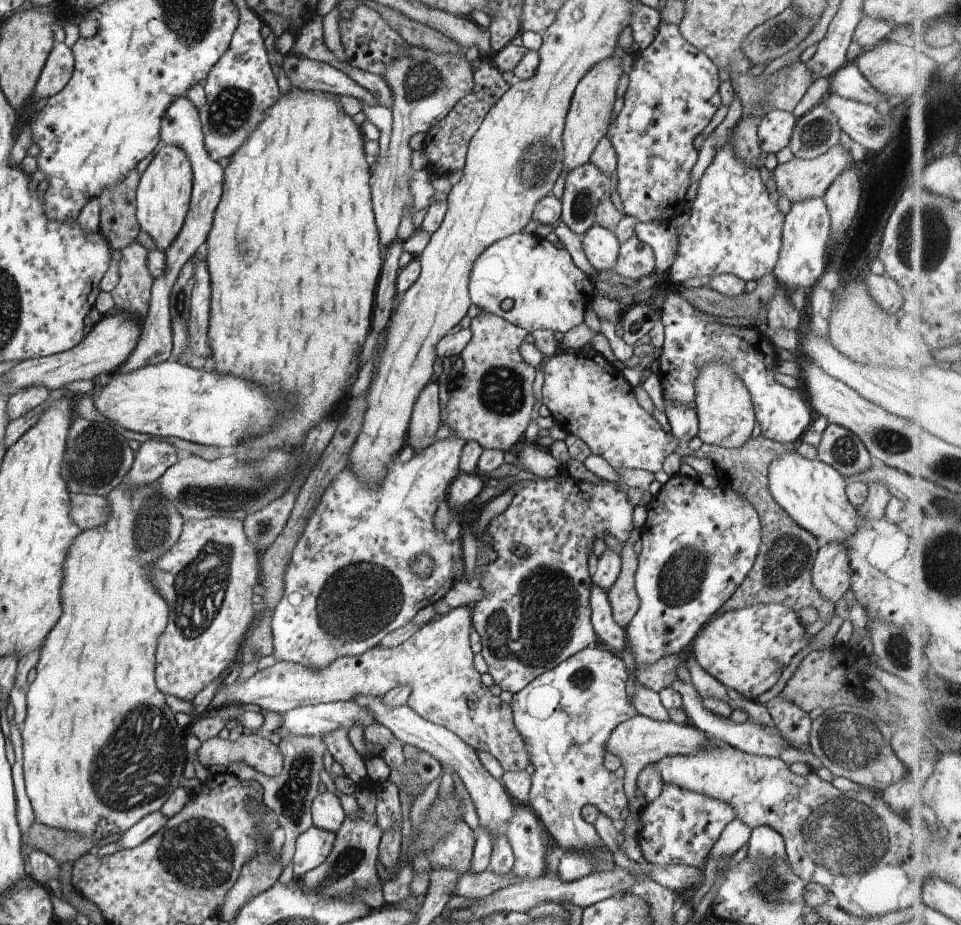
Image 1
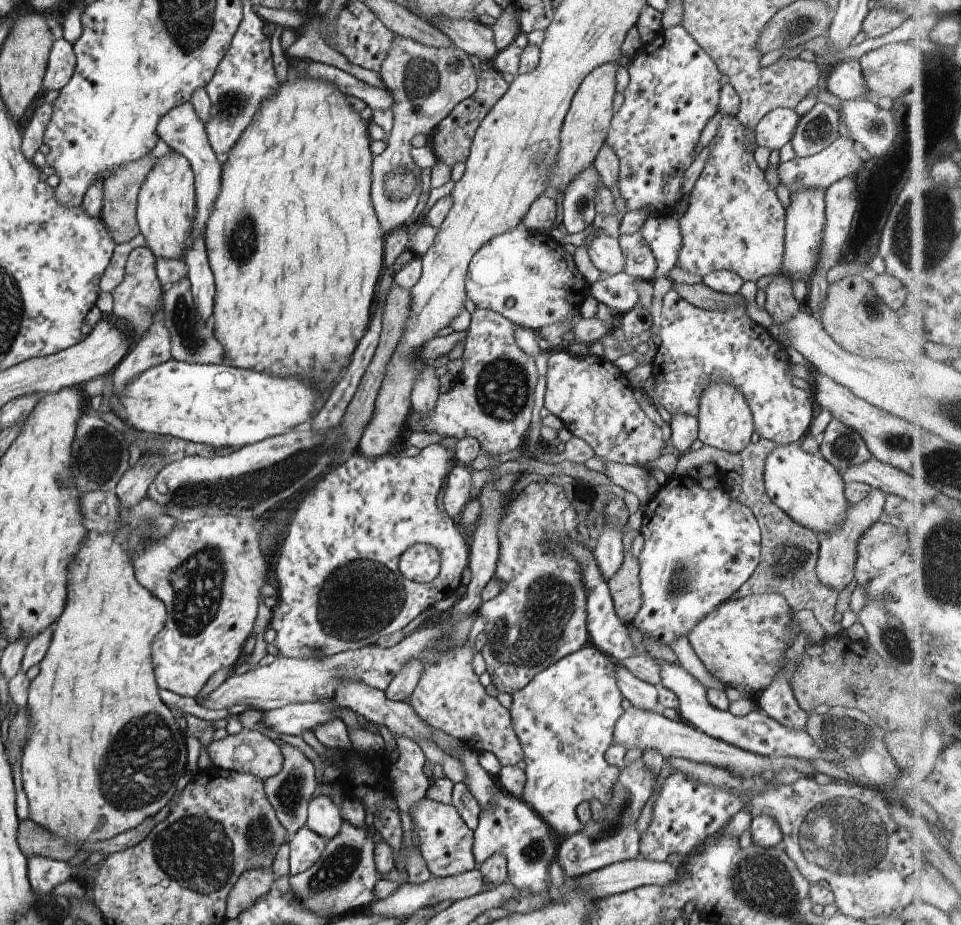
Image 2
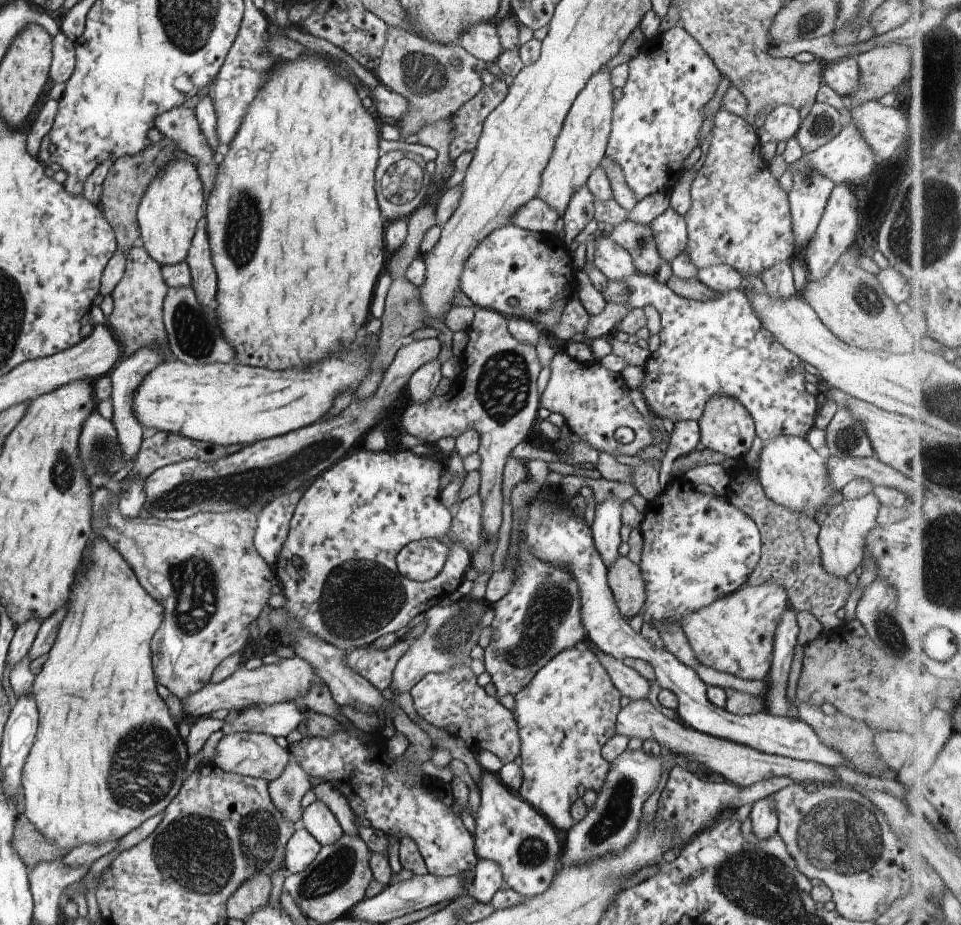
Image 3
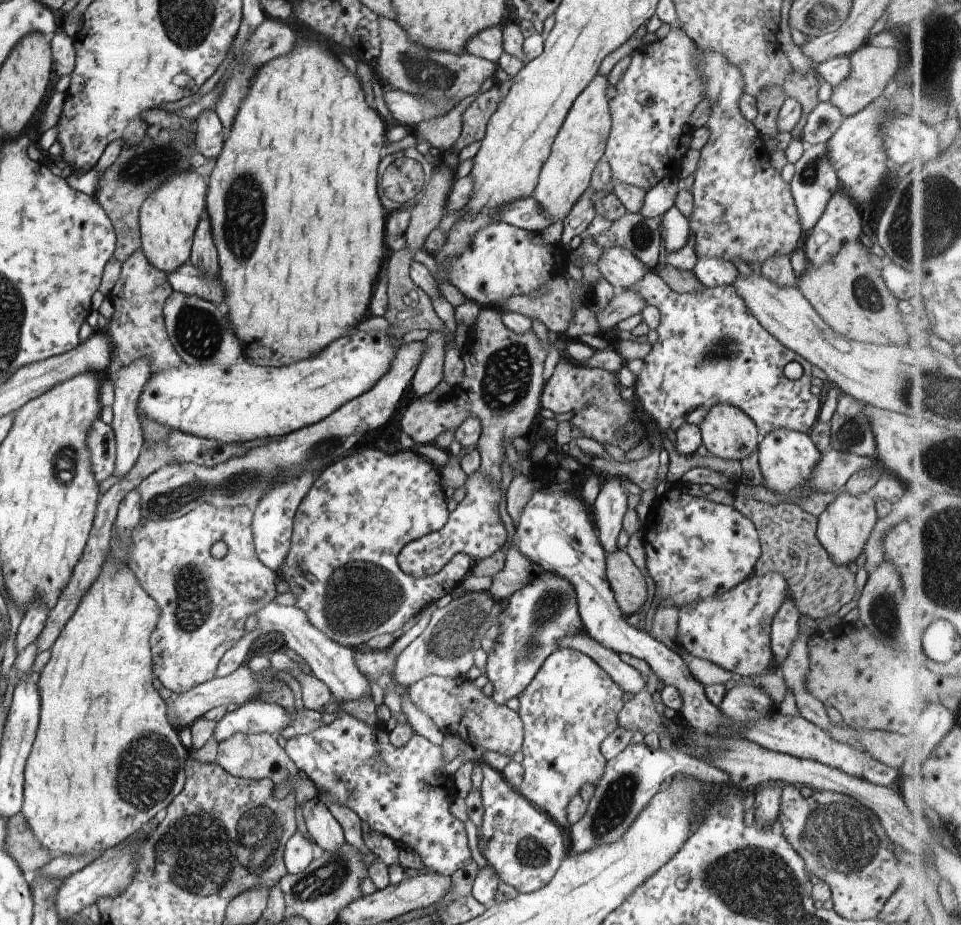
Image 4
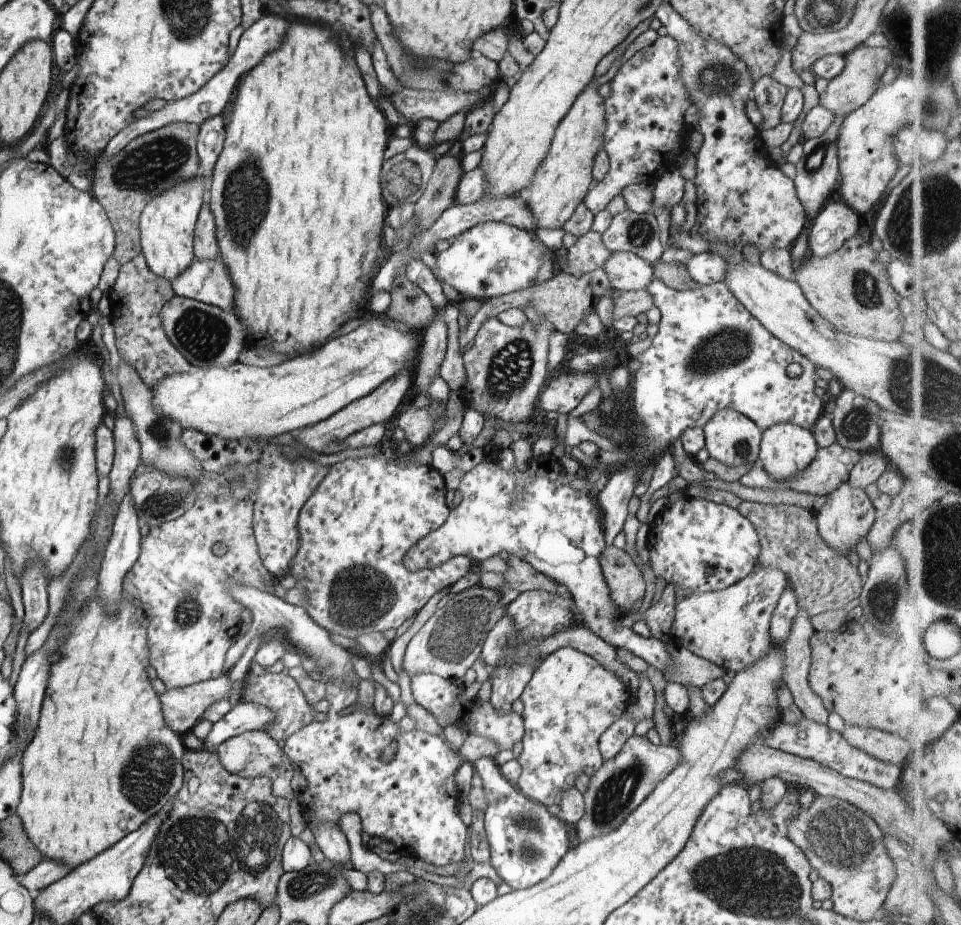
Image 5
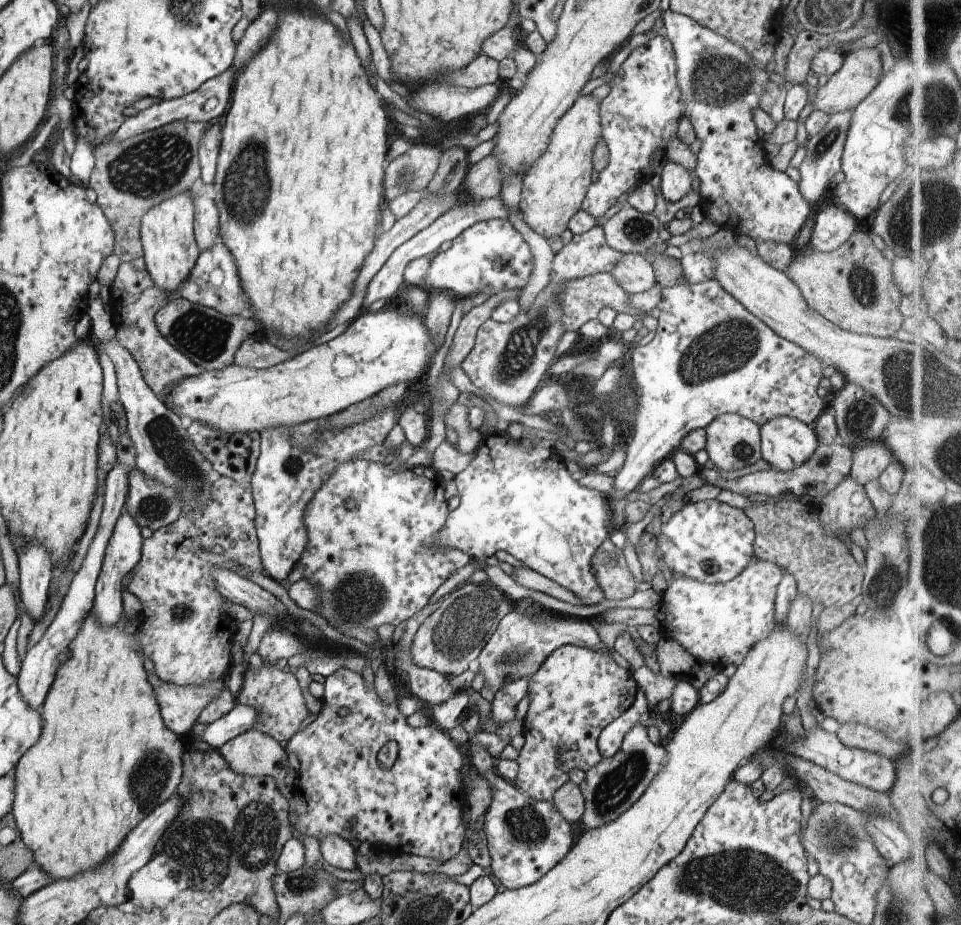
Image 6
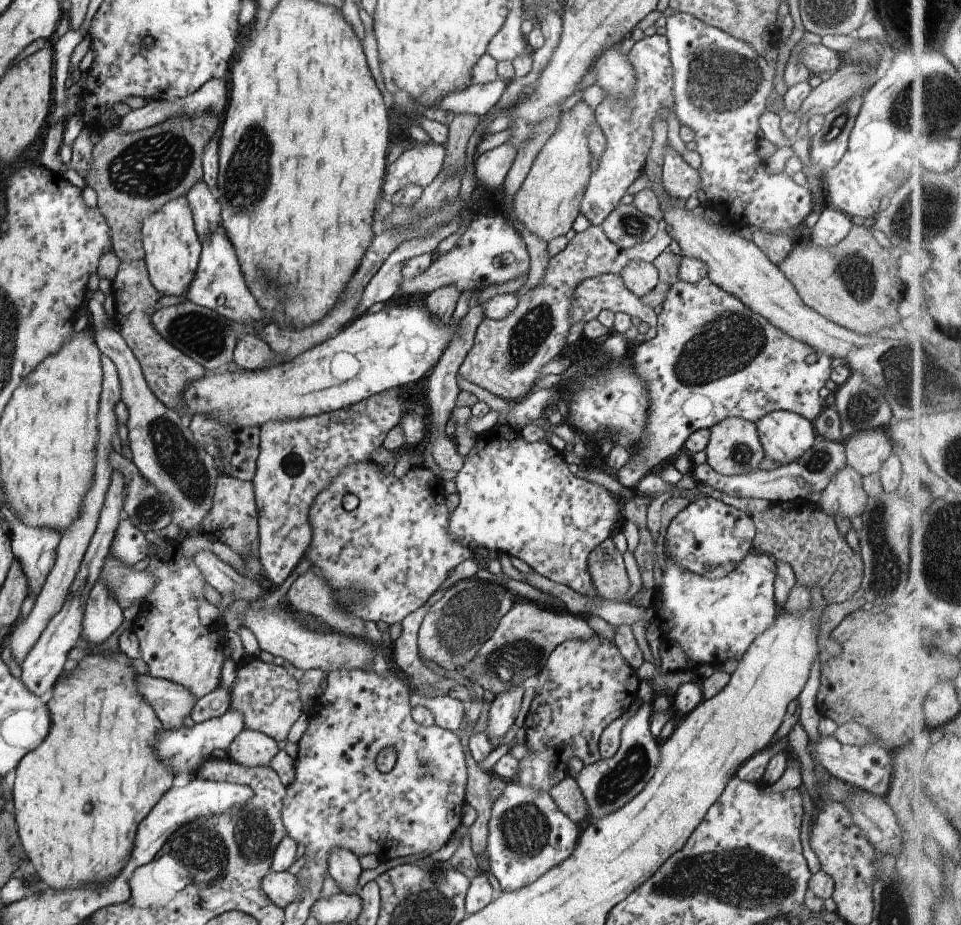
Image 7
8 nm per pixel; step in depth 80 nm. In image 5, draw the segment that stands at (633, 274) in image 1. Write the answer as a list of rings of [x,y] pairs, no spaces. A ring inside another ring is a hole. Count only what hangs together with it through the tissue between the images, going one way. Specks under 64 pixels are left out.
[[[627,209],[613,216],[612,223],[601,237],[609,251],[633,252],[652,266],[664,250],[658,222],[652,213],[636,214]]]

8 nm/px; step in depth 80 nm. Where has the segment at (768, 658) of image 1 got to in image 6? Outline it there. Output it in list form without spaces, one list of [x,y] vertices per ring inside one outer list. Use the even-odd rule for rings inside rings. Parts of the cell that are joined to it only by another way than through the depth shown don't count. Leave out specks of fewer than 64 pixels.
[[[752,556],[744,572],[724,584],[706,584],[706,582],[698,582],[688,576],[676,576],[676,574],[672,577],[673,582],[666,588],[660,602],[664,604],[666,613],[661,629],[662,634],[665,638],[678,642],[694,658],[718,668],[719,671],[730,664],[740,666],[752,646],[764,640],[766,636],[770,636],[770,632],[776,626],[774,623],[775,599],[778,584],[782,579],[782,569],[774,562]]]

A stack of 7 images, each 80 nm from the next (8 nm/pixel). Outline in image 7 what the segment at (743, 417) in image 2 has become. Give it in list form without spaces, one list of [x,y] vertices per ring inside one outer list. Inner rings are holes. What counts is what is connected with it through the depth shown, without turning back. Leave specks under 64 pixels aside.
[[[728,417],[709,430],[710,438],[705,451],[707,464],[715,472],[722,475],[741,475],[753,471],[760,464],[764,454],[755,423],[742,417]]]

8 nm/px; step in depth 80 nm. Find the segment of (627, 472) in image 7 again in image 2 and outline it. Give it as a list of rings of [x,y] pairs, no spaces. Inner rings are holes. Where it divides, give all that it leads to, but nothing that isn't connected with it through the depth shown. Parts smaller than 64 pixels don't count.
[[[624,272],[618,273],[609,276],[606,280],[599,280],[590,284],[590,294],[592,297],[596,298],[597,302],[603,302],[606,306],[608,306],[608,308],[611,308],[615,313],[621,315],[639,304],[639,296],[636,288],[634,287],[635,280],[636,279]],[[673,288],[664,296],[662,302],[662,343],[657,348],[655,359],[651,364],[652,376],[655,380],[654,396],[650,397],[652,404],[659,402],[664,408],[675,415],[697,416],[699,398],[705,386],[714,379],[724,379],[739,388],[746,397],[753,414],[755,431],[762,439],[774,441],[777,445],[785,445],[800,440],[800,436],[808,434],[814,416],[814,404],[811,391],[797,388],[792,384],[790,360],[786,347],[772,338],[762,325],[748,318],[746,307],[739,301],[727,311],[711,311],[695,307],[684,300]],[[604,522],[603,532],[598,543],[596,543],[597,546],[593,552],[593,557],[606,582],[621,569],[625,540],[626,538],[622,533]]]

